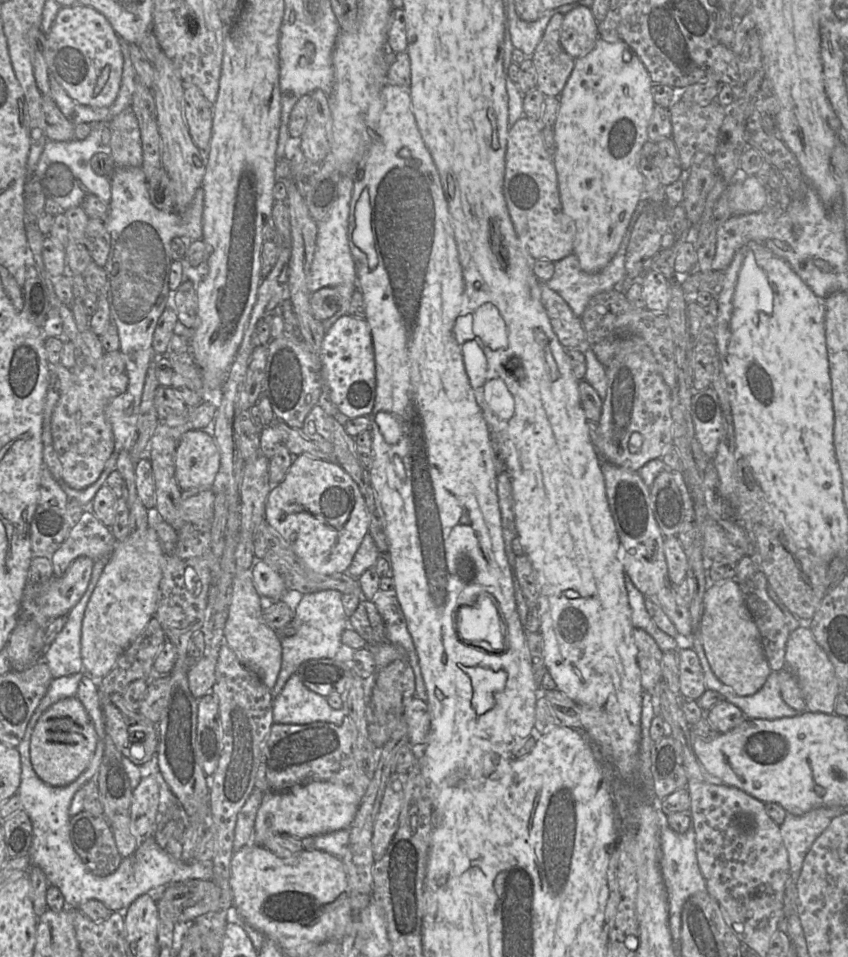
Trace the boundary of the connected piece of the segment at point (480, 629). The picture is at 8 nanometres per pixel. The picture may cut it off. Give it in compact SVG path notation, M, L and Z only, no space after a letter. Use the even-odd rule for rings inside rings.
M481 595L473 604L460 607L458 633L465 642L483 642L490 644L493 650L501 651L504 627L492 597Z

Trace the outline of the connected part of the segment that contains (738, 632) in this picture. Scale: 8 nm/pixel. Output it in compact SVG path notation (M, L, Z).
M736 579L709 584L703 600L700 634L707 661L723 684L731 687L739 696L753 695L764 685L772 670L764 654L759 630L745 604Z

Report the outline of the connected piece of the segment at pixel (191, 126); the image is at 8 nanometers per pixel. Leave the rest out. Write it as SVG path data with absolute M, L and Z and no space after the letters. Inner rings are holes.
M183 83L184 118L193 142L200 150L209 149L212 136L213 105L205 98L200 89Z

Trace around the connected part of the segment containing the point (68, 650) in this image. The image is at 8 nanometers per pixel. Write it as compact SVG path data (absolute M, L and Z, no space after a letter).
M110 556L94 561L88 587L79 602L69 611L65 625L43 653L53 678L84 671L81 657L81 629L85 609Z

